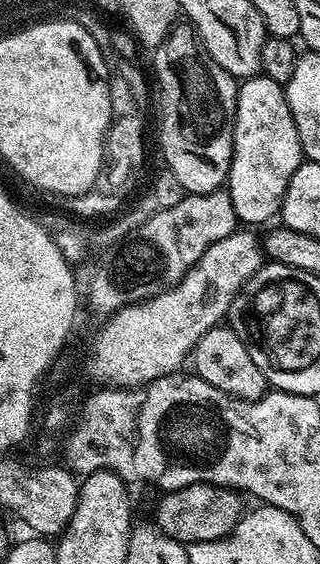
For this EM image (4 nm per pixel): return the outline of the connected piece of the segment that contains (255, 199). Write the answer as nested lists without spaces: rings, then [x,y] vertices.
[[[256,74],[237,89],[237,112],[233,118],[233,160],[227,190],[238,220],[245,225],[265,223],[281,210],[287,185],[303,161],[295,117],[291,117],[284,86]]]

